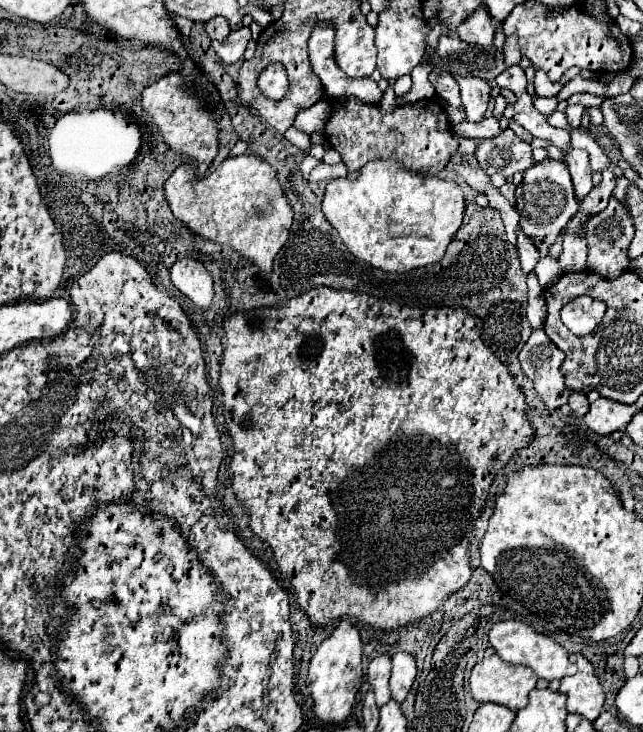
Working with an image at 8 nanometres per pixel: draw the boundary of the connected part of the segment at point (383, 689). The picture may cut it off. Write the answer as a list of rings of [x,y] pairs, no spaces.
[[[379,655],[369,663],[369,683],[375,691],[377,705],[385,705],[391,699],[391,689],[389,689],[389,677],[391,677],[391,657],[389,655]]]

